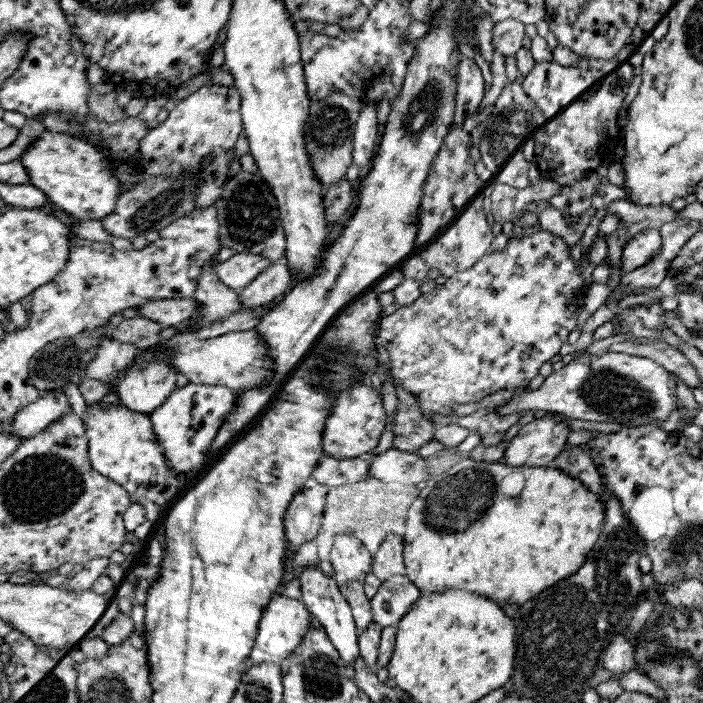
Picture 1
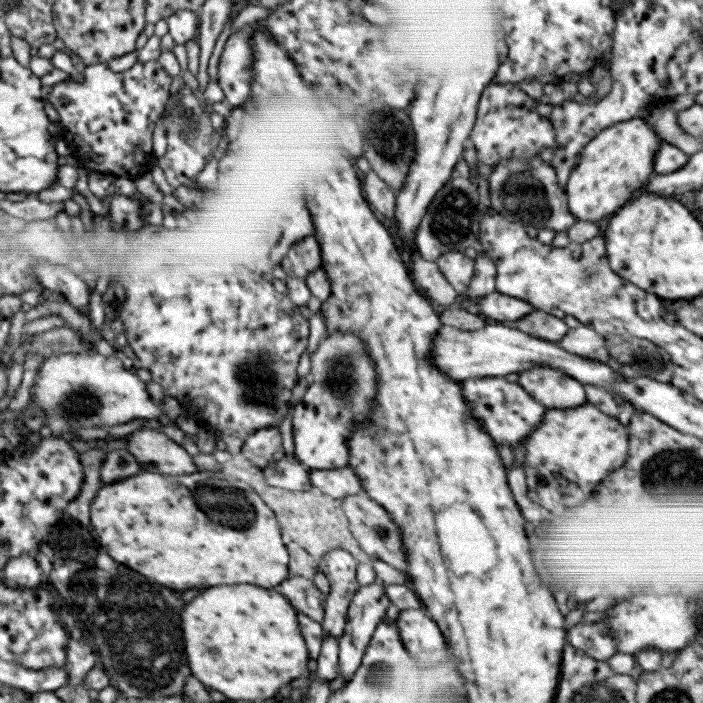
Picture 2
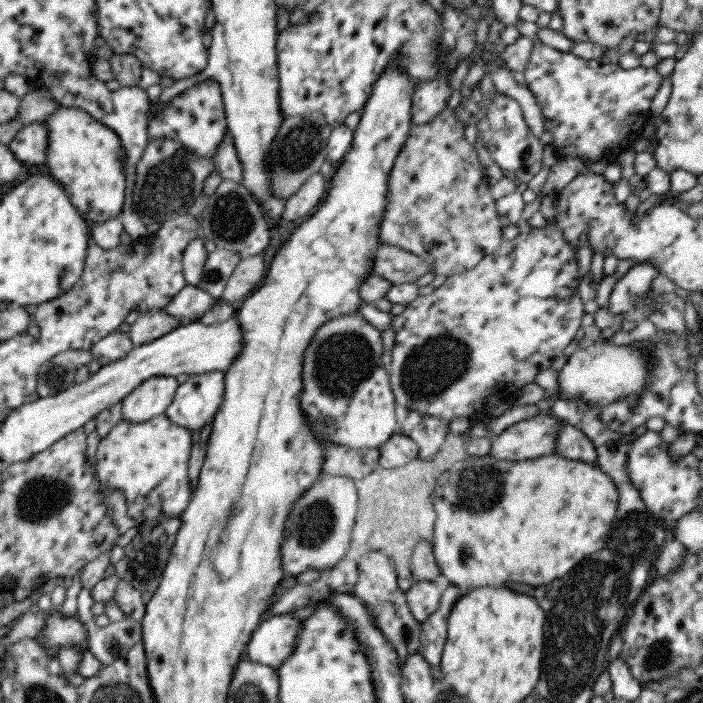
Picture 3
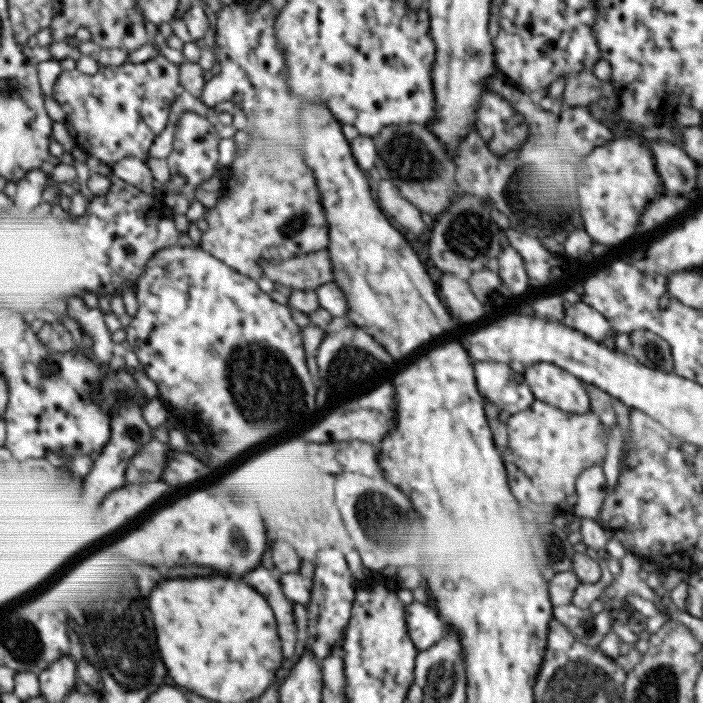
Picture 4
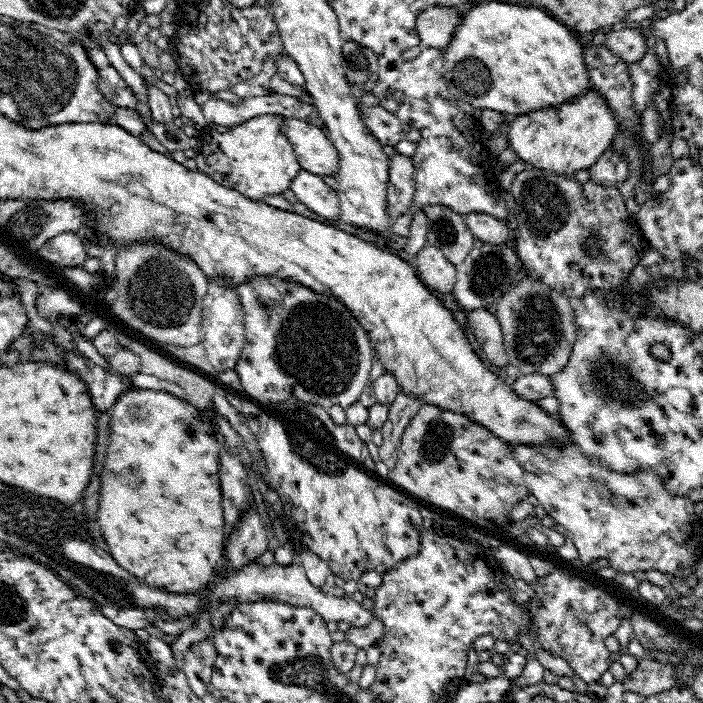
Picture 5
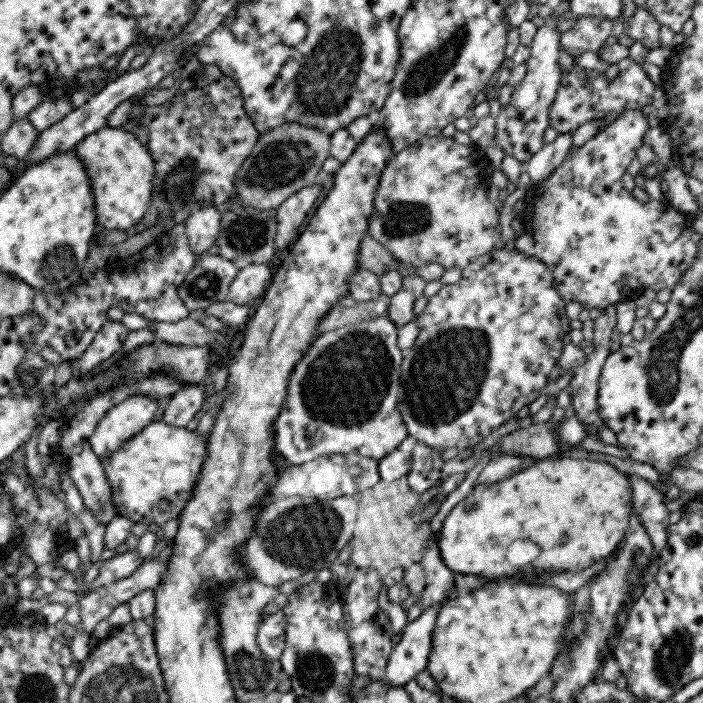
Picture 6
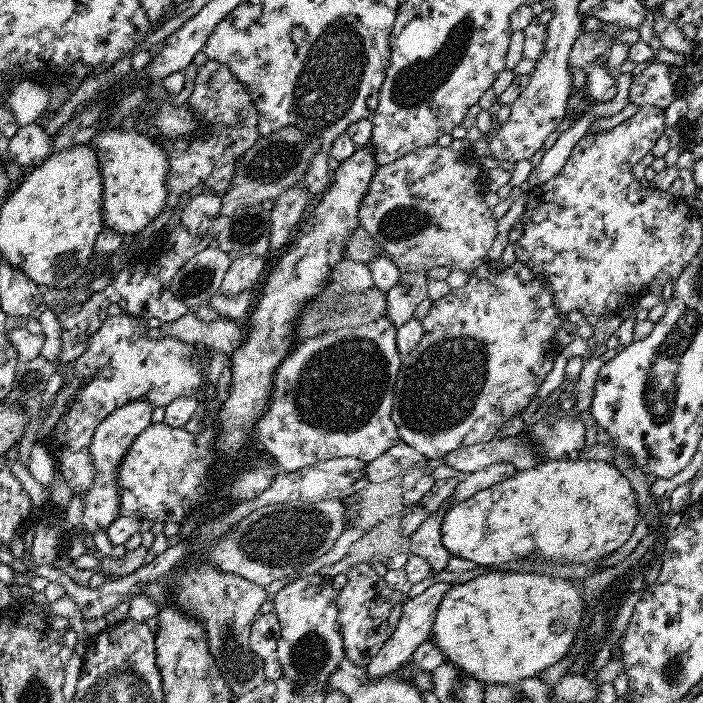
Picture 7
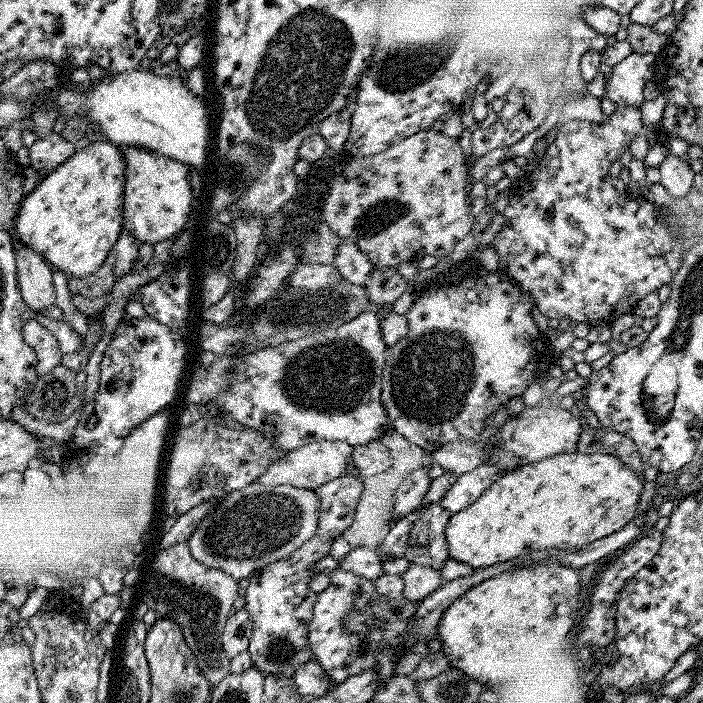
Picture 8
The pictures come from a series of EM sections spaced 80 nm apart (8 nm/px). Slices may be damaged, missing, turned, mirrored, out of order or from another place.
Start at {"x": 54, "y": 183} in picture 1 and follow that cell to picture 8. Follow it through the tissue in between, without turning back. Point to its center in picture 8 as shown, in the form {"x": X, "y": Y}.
{"x": 157, "y": 195}

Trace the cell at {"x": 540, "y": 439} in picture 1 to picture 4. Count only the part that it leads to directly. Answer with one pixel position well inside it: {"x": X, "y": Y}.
{"x": 185, "y": 471}

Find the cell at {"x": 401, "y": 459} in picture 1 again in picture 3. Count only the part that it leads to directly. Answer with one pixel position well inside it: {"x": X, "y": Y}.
{"x": 400, "y": 450}

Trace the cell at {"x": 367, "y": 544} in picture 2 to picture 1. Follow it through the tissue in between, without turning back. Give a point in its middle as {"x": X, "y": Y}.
{"x": 302, "y": 521}

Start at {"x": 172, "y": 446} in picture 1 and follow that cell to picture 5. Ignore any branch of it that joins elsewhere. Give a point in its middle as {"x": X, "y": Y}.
{"x": 310, "y": 188}

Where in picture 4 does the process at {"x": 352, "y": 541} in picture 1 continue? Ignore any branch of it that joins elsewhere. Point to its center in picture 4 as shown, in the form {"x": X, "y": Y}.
{"x": 330, "y": 608}

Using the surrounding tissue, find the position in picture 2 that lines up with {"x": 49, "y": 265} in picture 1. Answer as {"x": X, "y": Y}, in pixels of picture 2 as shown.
{"x": 630, "y": 263}

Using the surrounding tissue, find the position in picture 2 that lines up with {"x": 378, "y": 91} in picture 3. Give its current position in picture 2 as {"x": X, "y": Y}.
{"x": 299, "y": 91}

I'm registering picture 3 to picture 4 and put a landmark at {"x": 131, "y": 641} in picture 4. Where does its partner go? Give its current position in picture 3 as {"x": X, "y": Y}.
{"x": 564, "y": 655}

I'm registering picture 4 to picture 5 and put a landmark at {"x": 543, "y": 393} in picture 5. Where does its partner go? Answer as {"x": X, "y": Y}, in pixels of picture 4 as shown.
{"x": 360, "y": 142}

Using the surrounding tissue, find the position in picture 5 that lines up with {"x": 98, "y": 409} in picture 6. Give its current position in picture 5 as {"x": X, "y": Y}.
{"x": 316, "y": 119}

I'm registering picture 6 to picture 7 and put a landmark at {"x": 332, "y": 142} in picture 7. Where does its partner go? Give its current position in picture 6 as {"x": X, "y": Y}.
{"x": 333, "y": 142}

